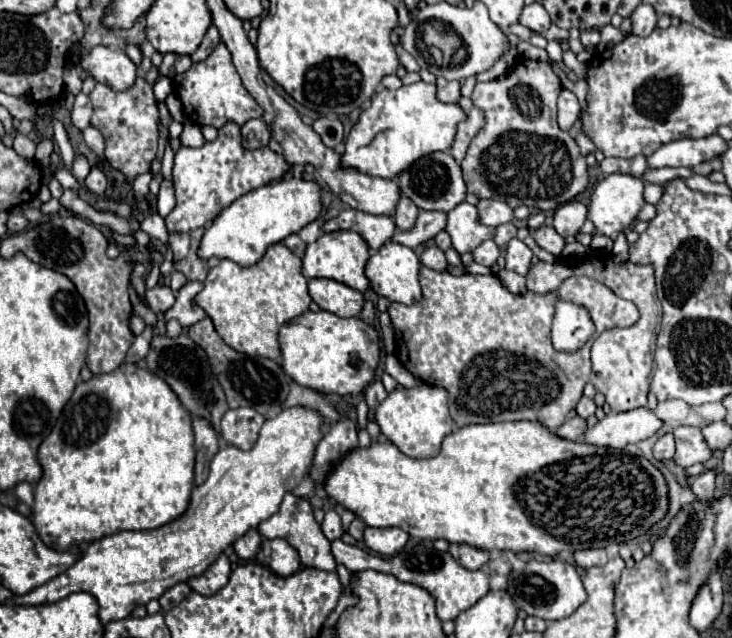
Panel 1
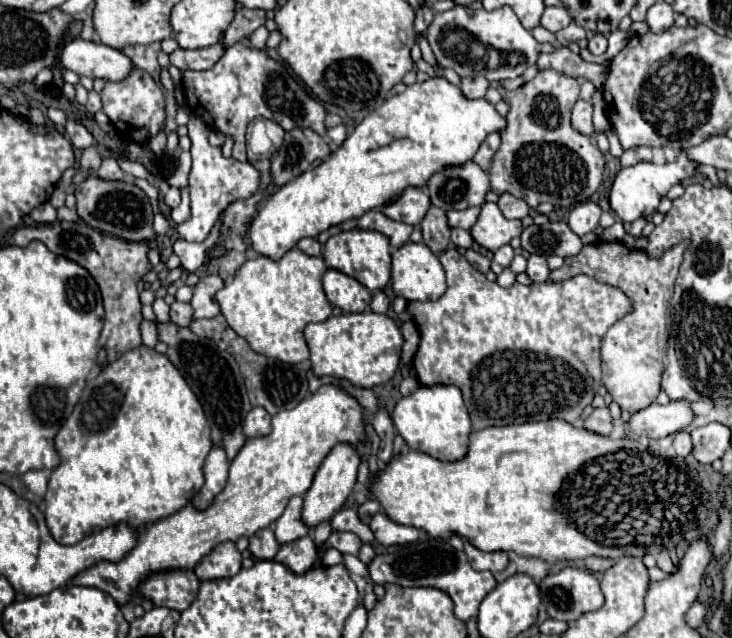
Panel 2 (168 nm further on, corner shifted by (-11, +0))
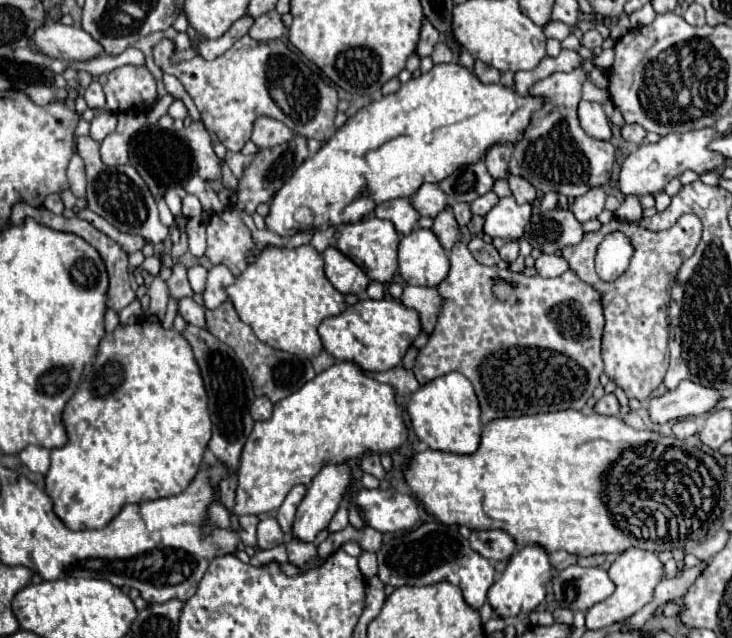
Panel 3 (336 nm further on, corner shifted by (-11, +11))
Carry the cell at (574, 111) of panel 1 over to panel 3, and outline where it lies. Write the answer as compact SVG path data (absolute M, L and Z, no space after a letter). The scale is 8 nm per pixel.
M582 100L578 104L578 116L580 116L580 126L584 128L584 132L588 132L588 136L598 140L610 140L612 128L598 102Z

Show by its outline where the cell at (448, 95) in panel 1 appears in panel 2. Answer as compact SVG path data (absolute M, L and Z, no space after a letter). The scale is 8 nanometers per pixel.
M464 77L462 83L460 83L460 89L462 93L468 97L468 99L480 99L486 95L490 83L488 79L480 79L480 77Z

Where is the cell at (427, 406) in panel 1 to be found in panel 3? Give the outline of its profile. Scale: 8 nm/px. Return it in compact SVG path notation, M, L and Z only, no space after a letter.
M450 372L440 376L424 386L420 386L408 402L408 416L414 434L428 444L432 450L454 452L454 454L472 454L480 444L482 422L480 422L480 406L474 394L474 388L468 378L460 372Z

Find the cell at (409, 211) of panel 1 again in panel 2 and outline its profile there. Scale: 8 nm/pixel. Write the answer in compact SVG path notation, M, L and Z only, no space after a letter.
M430 207L428 215L420 223L424 243L430 247L432 253L440 255L448 243L450 243L450 227L448 227L448 217L446 211L440 207Z

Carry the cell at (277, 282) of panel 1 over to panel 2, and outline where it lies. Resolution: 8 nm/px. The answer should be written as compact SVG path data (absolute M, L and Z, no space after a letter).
M296 247L278 261L258 255L236 271L224 289L216 293L216 301L228 325L240 337L248 339L256 353L284 363L300 363L310 357L304 327L308 323L326 321L332 315L332 305L322 289L322 275L326 269L324 259L310 257Z

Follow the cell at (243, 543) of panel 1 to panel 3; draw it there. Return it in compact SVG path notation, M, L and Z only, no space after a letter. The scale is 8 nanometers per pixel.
M264 516L258 522L258 548L266 550L266 548L274 548L284 540L284 534L276 522L274 516Z

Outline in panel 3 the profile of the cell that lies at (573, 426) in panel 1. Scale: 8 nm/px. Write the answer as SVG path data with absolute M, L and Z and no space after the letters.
M604 394L596 406L594 406L594 412L596 414L604 414L604 416L618 416L618 400L614 394Z

